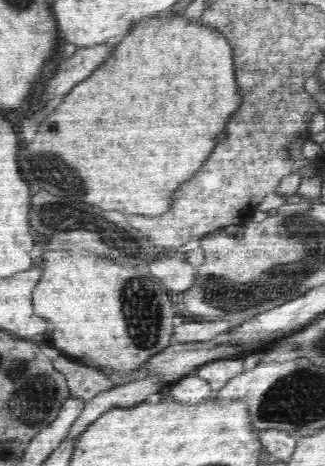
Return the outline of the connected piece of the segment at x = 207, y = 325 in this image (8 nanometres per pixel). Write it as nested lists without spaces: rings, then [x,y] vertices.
[[[219,318],[201,322],[183,322],[173,327],[171,344],[214,339],[218,335],[233,329],[236,325],[239,324],[230,324],[227,320],[220,320]]]

